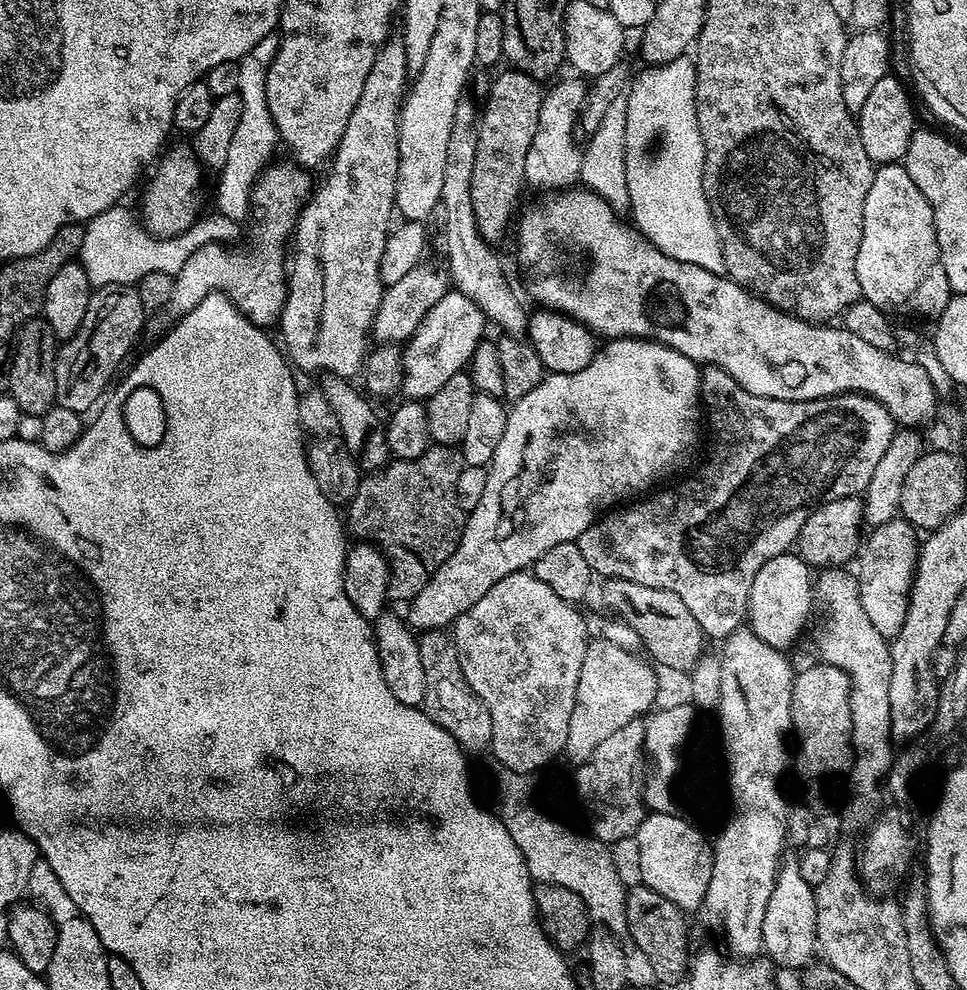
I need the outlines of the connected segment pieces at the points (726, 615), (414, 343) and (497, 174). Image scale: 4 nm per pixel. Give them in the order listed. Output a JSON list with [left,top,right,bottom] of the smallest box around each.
[[575,367,898,642],[402,294,486,402],[470,70,545,246]]

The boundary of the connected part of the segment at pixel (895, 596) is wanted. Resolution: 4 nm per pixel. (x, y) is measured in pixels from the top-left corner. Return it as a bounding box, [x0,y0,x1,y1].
[859,530,918,638]

